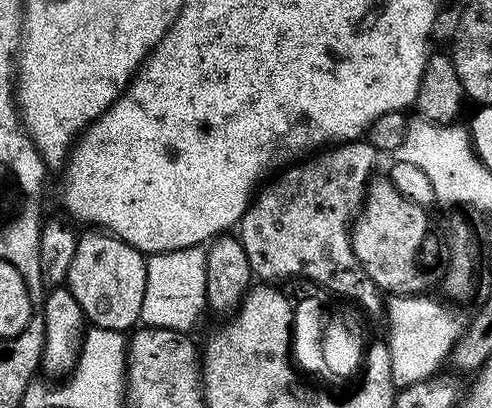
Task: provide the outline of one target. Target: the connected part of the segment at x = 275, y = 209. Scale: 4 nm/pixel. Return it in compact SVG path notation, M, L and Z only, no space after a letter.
M357 139L321 148L289 164L285 173L277 172L259 190L258 196L249 204L238 222L238 236L245 249L251 272L264 283L280 283L276 281L283 277L305 277L306 280L313 281L340 297L349 297L362 308L379 314L382 309L382 294L357 263L350 234L352 218L363 205L368 182L374 176L372 168L376 165L376 158L377 149L366 139Z

